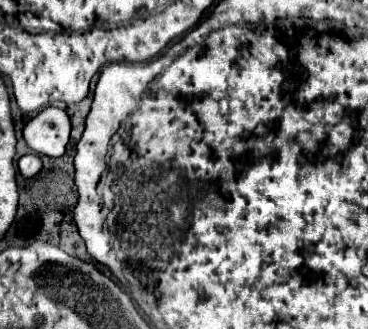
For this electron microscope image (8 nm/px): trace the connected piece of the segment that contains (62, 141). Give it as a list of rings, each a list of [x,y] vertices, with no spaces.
[[[48,106],[24,126],[24,140],[38,154],[52,158],[62,156],[68,144],[68,124],[68,114],[64,110]]]

